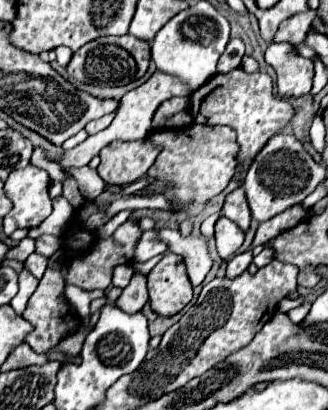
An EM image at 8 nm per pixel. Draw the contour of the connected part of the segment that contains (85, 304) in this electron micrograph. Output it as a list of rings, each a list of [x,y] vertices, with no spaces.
[[[70,285],[70,289],[66,289],[66,293],[70,293],[70,305],[76,309],[76,313],[80,317],[90,315],[90,301],[92,299],[106,295],[106,291],[102,291],[102,289],[96,289],[96,291],[88,291],[86,293],[82,289],[74,289],[72,285]]]

